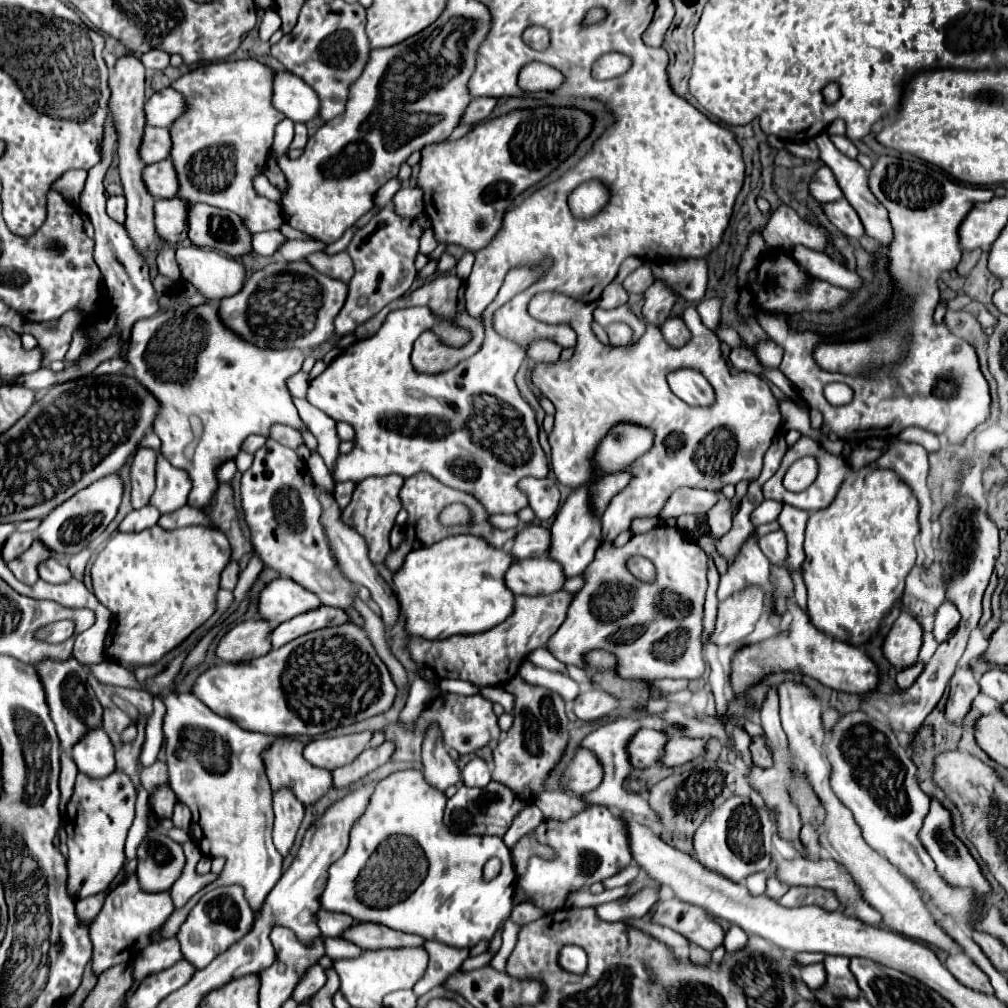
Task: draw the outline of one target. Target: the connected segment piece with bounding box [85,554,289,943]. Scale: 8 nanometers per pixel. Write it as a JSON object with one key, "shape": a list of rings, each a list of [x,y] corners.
{"shape":[[[253,554],[247,567],[240,574],[233,591],[235,600],[231,608],[211,628],[205,630],[186,652],[179,655],[179,658],[175,658],[165,672],[161,672],[153,680],[139,684],[135,680],[135,676],[131,676],[127,670],[123,670],[121,666],[117,666],[115,662],[109,662],[109,660],[105,660],[101,664],[85,666],[101,684],[113,684],[113,686],[123,686],[123,688],[143,688],[151,694],[163,696],[165,706],[167,706],[163,732],[165,732],[165,750],[167,750],[167,766],[169,766],[169,784],[175,790],[177,800],[181,804],[185,804],[193,814],[191,838],[199,846],[199,850],[209,856],[227,858],[225,872],[221,872],[219,880],[215,880],[213,884],[195,894],[181,910],[175,909],[163,928],[151,936],[152,943],[176,936],[181,924],[186,920],[199,898],[211,888],[223,886],[225,882],[235,882],[235,884],[243,886],[245,898],[247,898],[251,910],[255,914],[261,914],[267,894],[275,888],[275,884],[279,882],[279,878],[283,874],[283,856],[275,850],[273,838],[271,838],[273,792],[269,786],[269,778],[265,774],[263,752],[267,752],[275,744],[275,740],[289,738],[289,736],[243,732],[243,728],[237,726],[233,720],[211,712],[197,696],[179,694],[177,690],[173,690],[173,672],[181,670],[183,658],[186,658],[207,633],[237,610],[263,568],[264,564],[261,559]]]}

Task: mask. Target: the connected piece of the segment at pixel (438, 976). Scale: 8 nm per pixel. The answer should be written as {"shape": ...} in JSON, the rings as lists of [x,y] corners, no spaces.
{"shape":[[[431,940],[425,944],[425,950],[429,955],[429,963],[423,980],[419,980],[413,986],[413,992],[417,996],[423,996],[431,988],[435,988],[451,972],[459,970],[461,964],[469,958],[469,950],[467,948],[451,948],[451,946],[439,944],[439,942],[431,942]]]}

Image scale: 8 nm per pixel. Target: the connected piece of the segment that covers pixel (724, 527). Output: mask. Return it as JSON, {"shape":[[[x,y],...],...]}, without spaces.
{"shape":[[[717,492],[717,502],[715,502],[715,506],[707,512],[707,520],[709,520],[709,526],[711,526],[711,536],[713,536],[713,538],[723,536],[723,534],[731,528],[733,514],[735,514],[735,512],[733,512],[731,500],[729,500],[723,492]]]}

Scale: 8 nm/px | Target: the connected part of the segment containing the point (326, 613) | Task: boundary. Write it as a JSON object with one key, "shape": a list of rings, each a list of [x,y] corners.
{"shape":[[[323,606],[317,608],[315,612],[305,612],[303,616],[295,616],[283,624],[279,624],[273,634],[271,634],[271,642],[273,648],[281,648],[287,642],[309,634],[313,630],[321,630],[321,628],[329,628],[329,626],[341,626],[349,622],[347,612],[339,610],[339,608],[331,608],[331,606]]]}

